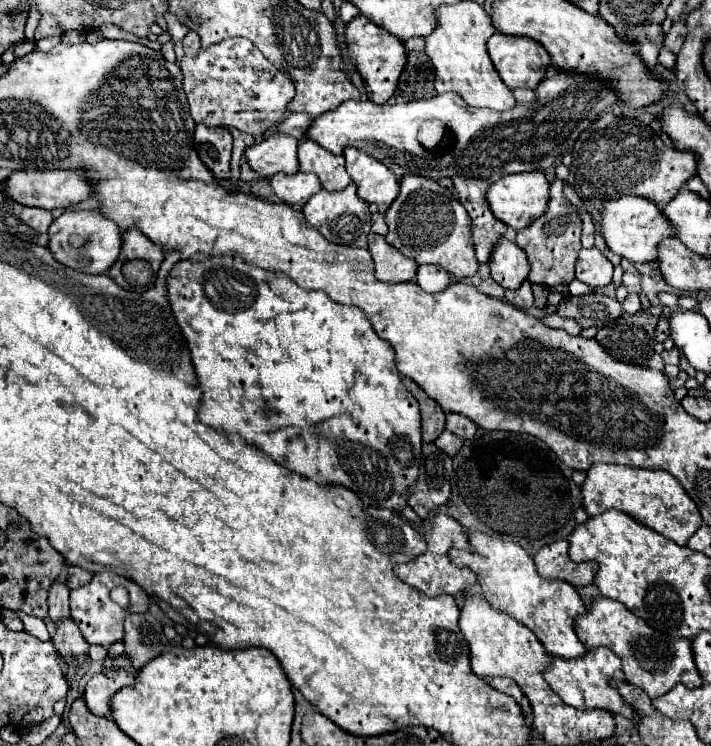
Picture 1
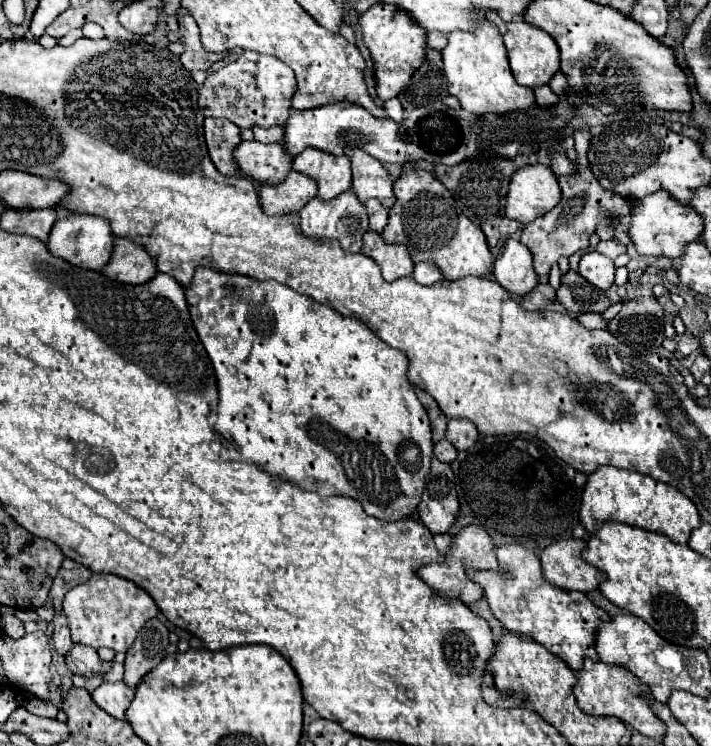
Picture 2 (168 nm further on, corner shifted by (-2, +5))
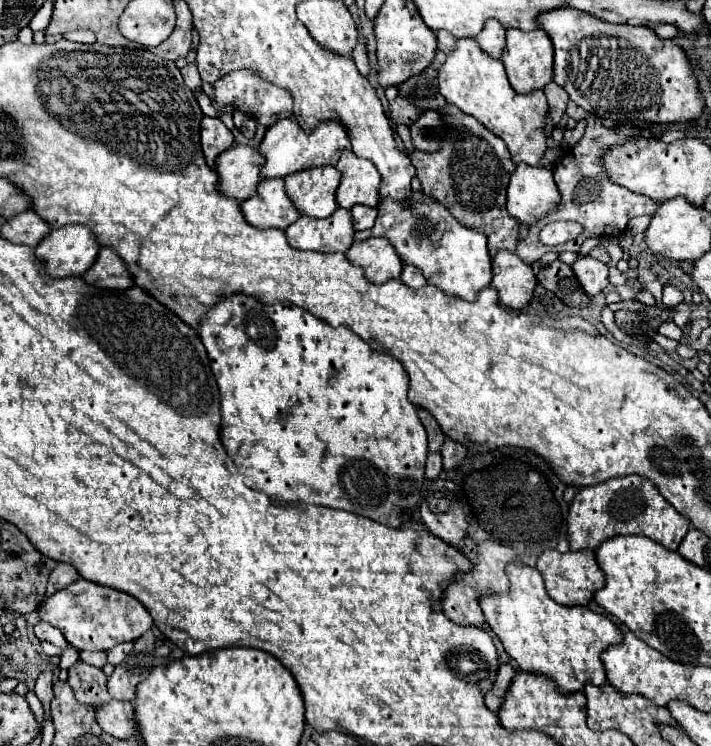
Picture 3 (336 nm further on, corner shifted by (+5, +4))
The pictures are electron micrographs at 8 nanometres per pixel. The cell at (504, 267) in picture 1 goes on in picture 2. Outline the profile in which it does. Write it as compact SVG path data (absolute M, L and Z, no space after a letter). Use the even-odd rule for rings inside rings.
M508 238L504 242L504 248L494 262L494 276L516 296L528 294L538 284L538 276L532 268L532 254L516 238Z

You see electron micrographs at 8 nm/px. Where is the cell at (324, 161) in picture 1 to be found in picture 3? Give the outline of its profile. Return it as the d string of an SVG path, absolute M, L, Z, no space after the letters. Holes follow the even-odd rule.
M315 167L285 177L285 191L299 215L313 219L331 215L337 209L335 189L339 175L335 167Z

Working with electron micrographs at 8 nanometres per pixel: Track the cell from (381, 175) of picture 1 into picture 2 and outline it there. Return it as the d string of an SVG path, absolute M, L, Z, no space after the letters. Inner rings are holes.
M346 148L344 154L352 162L352 190L360 202L378 198L382 206L390 208L396 202L394 182L380 160L362 152L360 148Z

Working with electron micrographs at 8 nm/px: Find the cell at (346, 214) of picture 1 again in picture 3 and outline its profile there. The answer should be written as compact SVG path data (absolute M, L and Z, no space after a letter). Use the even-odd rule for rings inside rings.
M341 207L325 219L299 217L285 231L291 247L317 253L345 253L353 245L353 233L351 213Z

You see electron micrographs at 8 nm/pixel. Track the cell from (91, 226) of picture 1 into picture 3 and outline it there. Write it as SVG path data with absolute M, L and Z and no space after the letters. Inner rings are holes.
M65 225L65 227L53 229L35 247L37 259L43 261L45 271L49 275L53 275L53 279L63 279L63 277L71 277L71 275L79 275L81 277L87 271L87 267L91 267L91 263L95 261L97 253L99 253L99 245L95 243L95 235L85 225Z

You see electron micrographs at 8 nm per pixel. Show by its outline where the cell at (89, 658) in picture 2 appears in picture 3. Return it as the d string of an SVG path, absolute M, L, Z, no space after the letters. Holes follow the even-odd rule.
M77 661L73 667L69 667L67 683L73 689L75 699L93 711L111 701L111 695L107 691L105 673L83 661Z

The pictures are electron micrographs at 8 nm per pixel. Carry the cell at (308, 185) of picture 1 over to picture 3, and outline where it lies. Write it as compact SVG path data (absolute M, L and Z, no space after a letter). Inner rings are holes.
M263 179L259 191L241 203L245 221L257 229L287 229L299 219L299 211L285 193L283 179Z

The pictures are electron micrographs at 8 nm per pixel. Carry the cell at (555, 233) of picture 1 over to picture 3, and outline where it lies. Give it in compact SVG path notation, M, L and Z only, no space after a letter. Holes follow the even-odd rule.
M589 117L587 121L589 123L587 123L587 129L585 129L585 135L581 137L581 141L575 143L571 147L571 151L553 167L555 183L561 191L559 209L555 213L543 217L541 221L533 223L529 227L527 239L521 239L517 243L517 255L529 265L533 261L541 259L549 251L579 251L581 243L587 237L619 237L627 229L629 219L633 219L637 215L653 215L655 207L659 207L659 201L643 197L643 195L633 193L633 191L627 191L625 187L619 187L617 183L611 183L611 179L607 179L607 171L603 167L603 155L605 155L607 147L615 147L619 143L625 143L627 139L637 139L637 137L641 137L639 131L633 125L607 129L601 125L601 121L597 117ZM551 221L577 221L585 227L585 233L573 241L563 243L563 245L547 247L539 241L539 231Z

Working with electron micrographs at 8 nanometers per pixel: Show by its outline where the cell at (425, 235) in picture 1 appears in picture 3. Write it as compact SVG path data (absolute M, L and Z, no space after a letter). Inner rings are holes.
M413 193L405 201L383 199L379 203L379 215L373 229L357 231L355 243L369 237L387 237L395 247L403 263L421 269L429 285L439 287L443 293L475 301L479 291L491 283L491 257L487 251L487 237L473 229L463 227L443 205L433 201L429 195Z

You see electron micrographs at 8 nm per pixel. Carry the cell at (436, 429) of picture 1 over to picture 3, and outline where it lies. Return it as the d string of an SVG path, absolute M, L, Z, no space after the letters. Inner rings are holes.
M419 409L417 413L419 413L419 419L421 419L421 423L425 425L425 431L427 431L427 437L429 437L429 451L439 453L439 451L441 451L441 445L443 445L443 441L445 441L445 435L443 435L441 427L437 425L437 421L431 417L429 411Z

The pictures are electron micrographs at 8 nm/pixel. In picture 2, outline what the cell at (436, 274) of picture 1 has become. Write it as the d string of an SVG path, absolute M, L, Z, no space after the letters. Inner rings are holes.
M422 262L422 264L416 264L416 266L414 266L412 278L414 278L418 284L432 286L432 284L440 282L444 276L442 276L442 272L438 270L438 266L434 266L434 264L430 264L430 262Z

